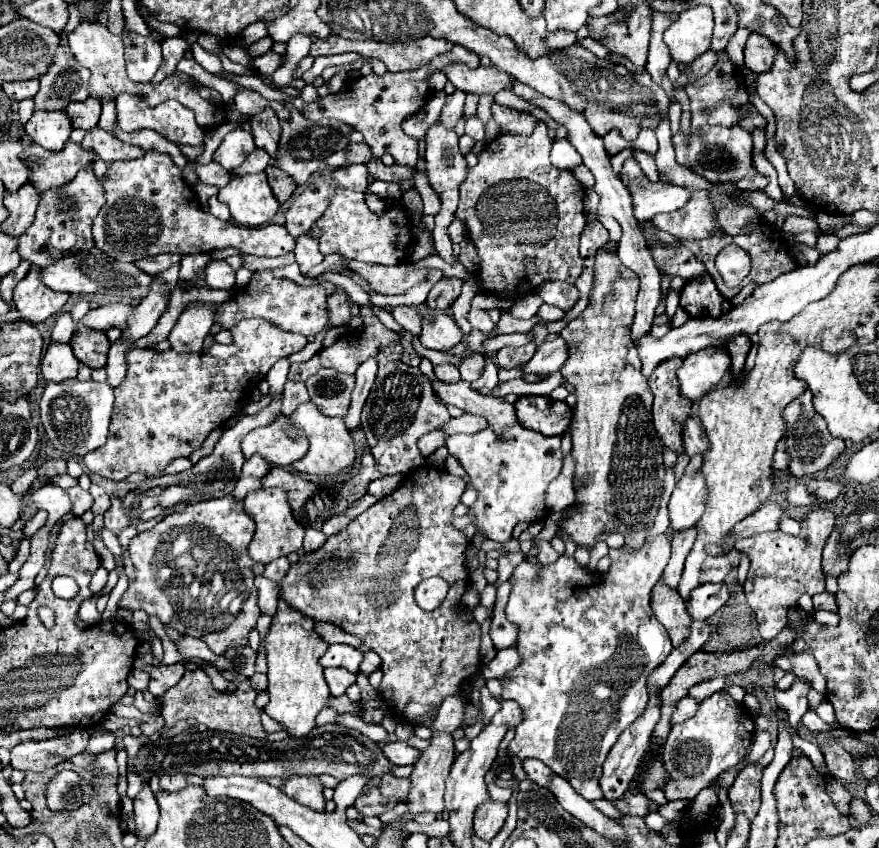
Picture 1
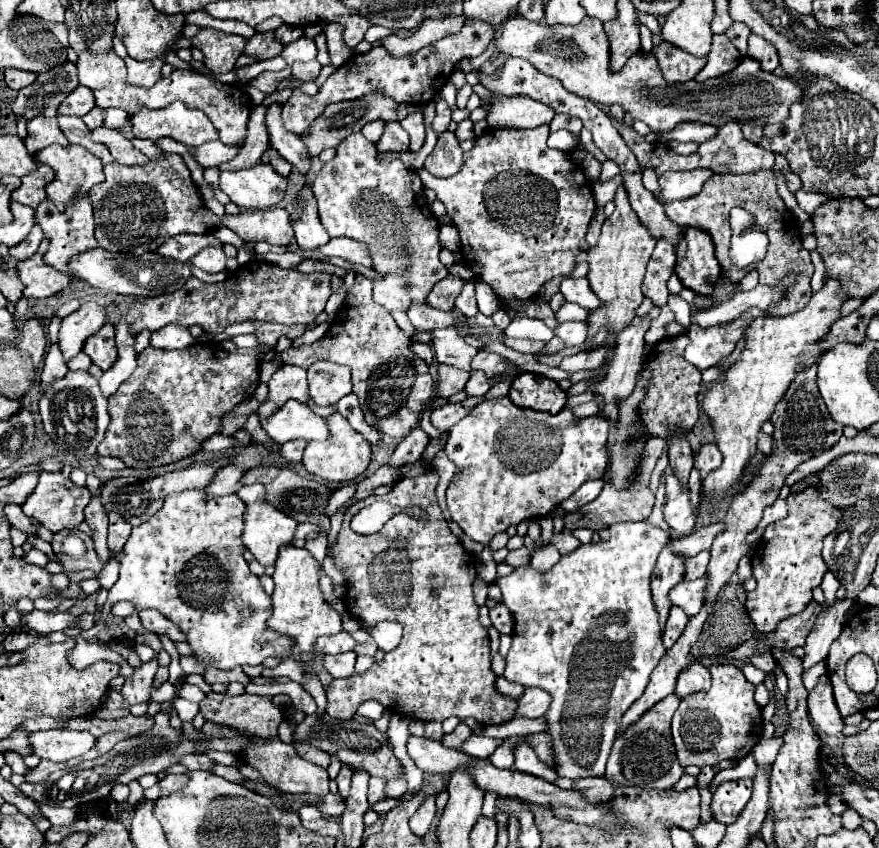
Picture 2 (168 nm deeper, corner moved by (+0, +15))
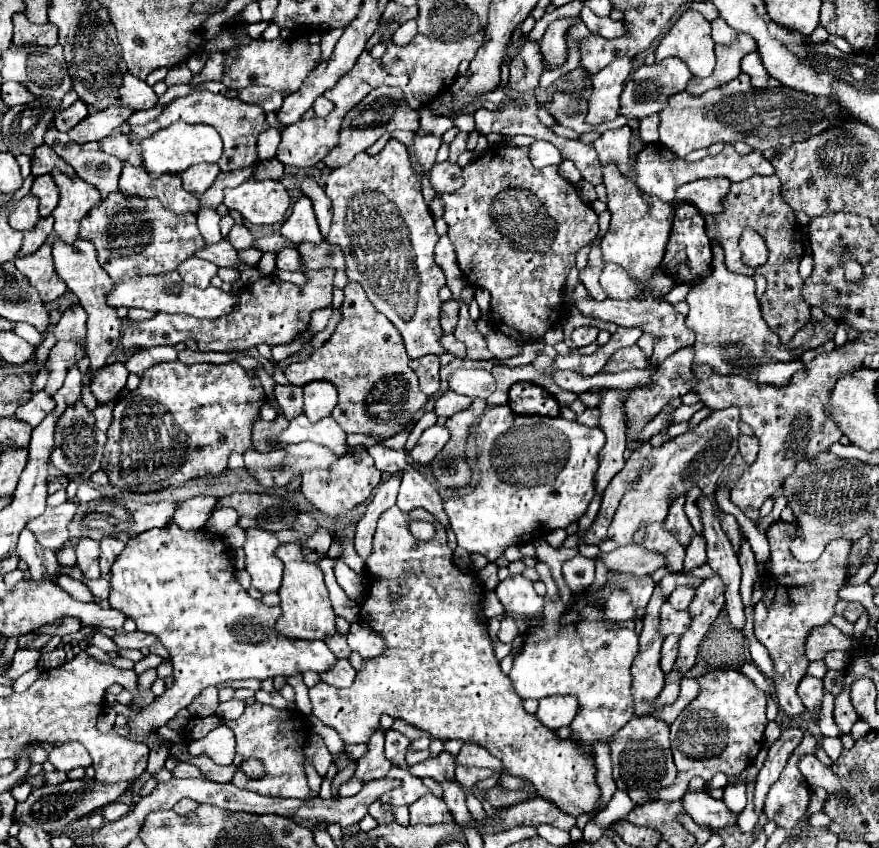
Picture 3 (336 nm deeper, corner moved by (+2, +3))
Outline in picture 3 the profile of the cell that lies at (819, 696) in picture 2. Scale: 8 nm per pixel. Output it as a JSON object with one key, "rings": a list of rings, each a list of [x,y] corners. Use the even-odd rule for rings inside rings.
{"rings":[[[806,675],[798,685],[798,695],[804,703],[804,707],[814,715],[822,709],[822,697],[826,695],[826,689],[822,685],[822,679]]]}

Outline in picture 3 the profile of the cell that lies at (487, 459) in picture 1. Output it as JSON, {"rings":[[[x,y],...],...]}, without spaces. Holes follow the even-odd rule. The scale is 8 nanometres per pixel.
{"rings":[[[500,405],[486,409],[472,427],[472,437],[476,443],[480,481],[464,495],[452,495],[444,501],[444,511],[450,517],[458,545],[468,553],[480,553],[488,561],[496,561],[506,547],[540,539],[558,527],[568,527],[586,513],[596,493],[594,475],[598,471],[598,453],[606,441],[598,427],[586,427],[564,417],[516,415],[508,405]]]}

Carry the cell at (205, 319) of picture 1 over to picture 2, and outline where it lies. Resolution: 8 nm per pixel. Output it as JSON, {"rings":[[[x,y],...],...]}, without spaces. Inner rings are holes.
{"rings":[[[166,325],[152,333],[150,345],[156,349],[184,349],[190,347],[196,339],[190,335],[188,329],[180,325]]]}

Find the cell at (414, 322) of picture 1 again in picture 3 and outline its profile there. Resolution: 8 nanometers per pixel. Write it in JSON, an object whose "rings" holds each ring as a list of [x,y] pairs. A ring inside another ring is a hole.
{"rings":[[[452,333],[442,335],[442,337],[440,337],[440,345],[442,345],[446,351],[454,353],[456,357],[460,357],[460,359],[466,357],[466,347],[464,347],[464,343],[460,343]]]}

